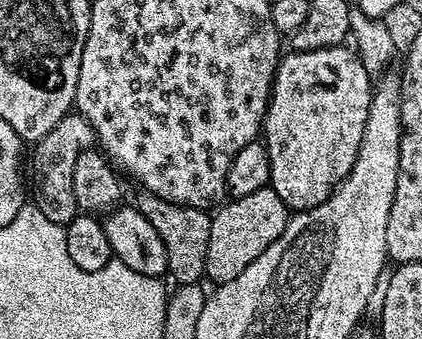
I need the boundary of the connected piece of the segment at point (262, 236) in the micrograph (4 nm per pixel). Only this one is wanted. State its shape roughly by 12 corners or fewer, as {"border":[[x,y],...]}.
{"border":[[269,187],[215,208],[206,277],[236,279],[291,216]]}

